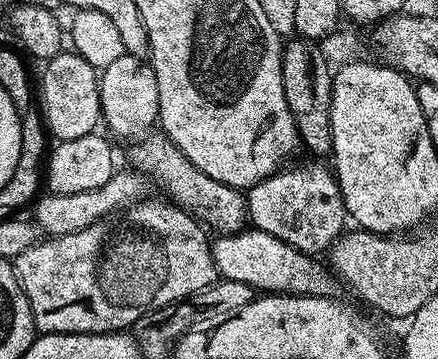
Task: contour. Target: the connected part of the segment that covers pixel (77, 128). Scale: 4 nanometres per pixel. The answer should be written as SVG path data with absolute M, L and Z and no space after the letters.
M76 52L57 54L43 66L46 67L42 70L42 83L39 86L37 83L36 94L38 98L42 97L42 117L40 118L49 137L58 142L67 142L68 140L80 140L80 136L95 133L99 129L102 116L100 92L98 91L99 71L95 70L92 64L88 64L88 60L84 60L84 56L80 56Z

